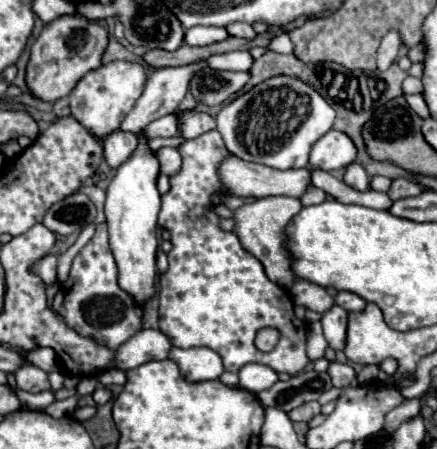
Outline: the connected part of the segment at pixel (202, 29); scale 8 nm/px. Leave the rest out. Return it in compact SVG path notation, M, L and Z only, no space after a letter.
M195 26L185 32L185 42L191 46L207 46L207 44L223 42L227 38L229 38L227 30L217 26Z

